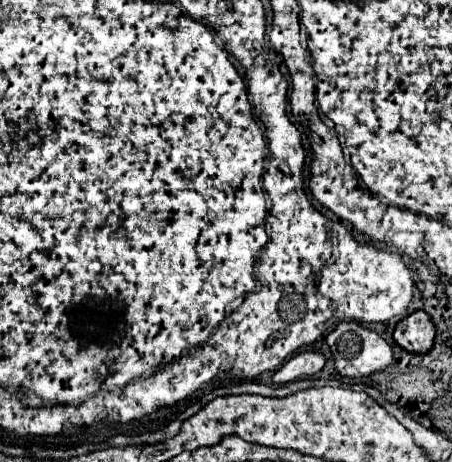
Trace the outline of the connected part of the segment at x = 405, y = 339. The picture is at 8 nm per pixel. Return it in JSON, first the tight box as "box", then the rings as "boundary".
{"box":[393,311,435,353],"boundary":[[[413,311],[397,323],[393,339],[409,353],[427,353],[433,347],[435,325],[425,311]]]}

